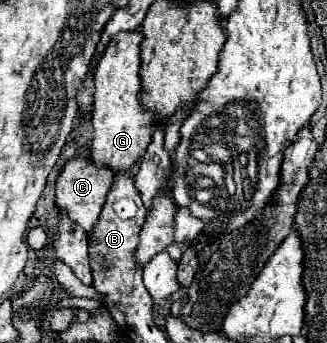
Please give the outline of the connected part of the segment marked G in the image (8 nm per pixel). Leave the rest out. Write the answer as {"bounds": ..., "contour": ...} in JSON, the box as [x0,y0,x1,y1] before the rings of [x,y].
{"bounds":[93,32,153,170],"contour":[[[121,32],[109,40],[109,48],[101,54],[95,68],[95,94],[93,94],[93,162],[111,166],[113,170],[129,170],[143,156],[153,136],[153,124],[149,124],[149,112],[141,112],[137,104],[137,92],[141,92],[141,32]]]}

